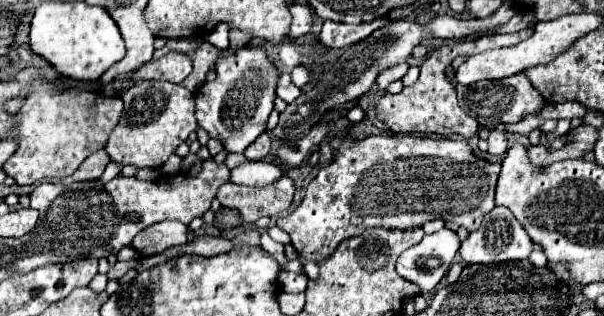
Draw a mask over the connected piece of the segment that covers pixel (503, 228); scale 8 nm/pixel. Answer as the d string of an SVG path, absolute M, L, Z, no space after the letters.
M494 207L478 227L478 231L470 233L466 241L462 241L460 257L466 265L486 265L486 263L502 263L510 259L526 259L532 253L532 239L524 231L524 227L512 217L512 213L504 207Z

